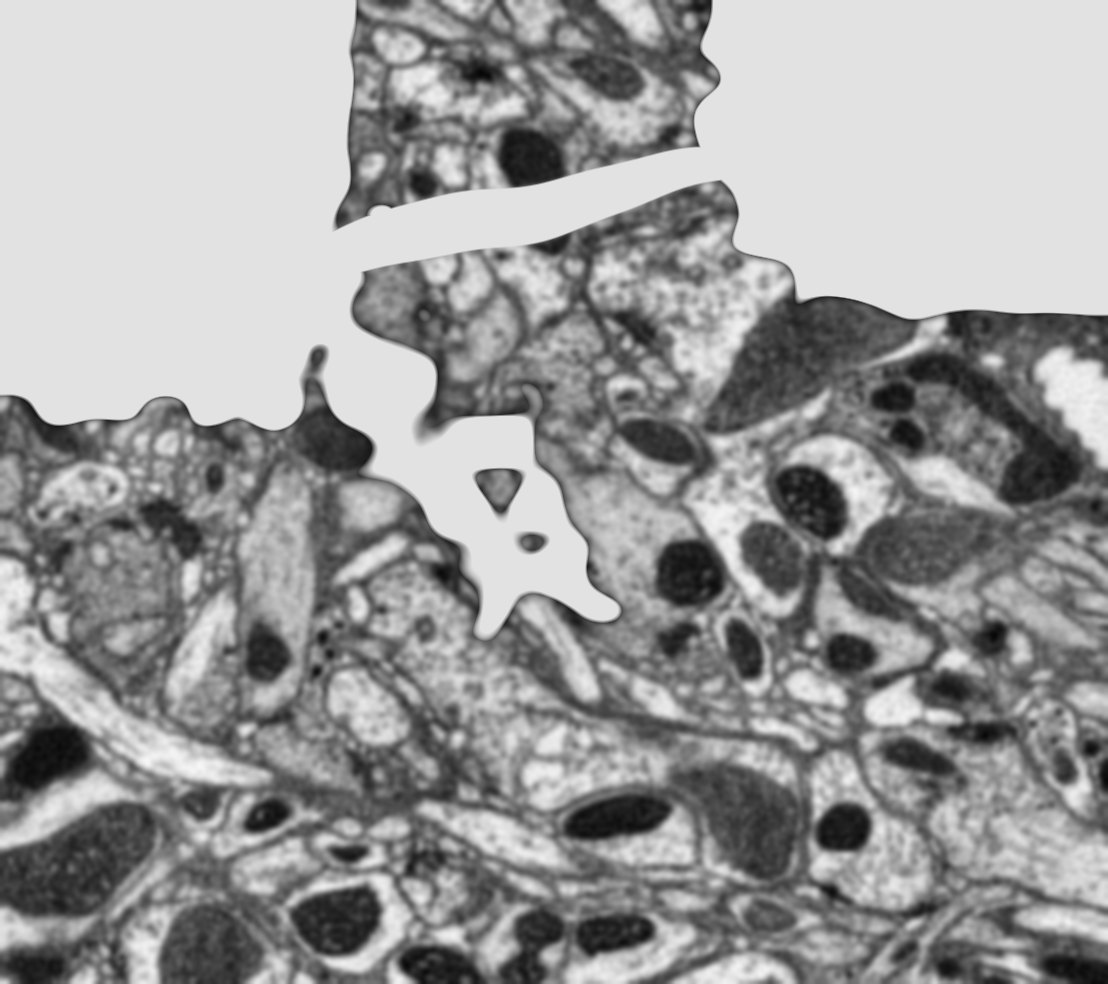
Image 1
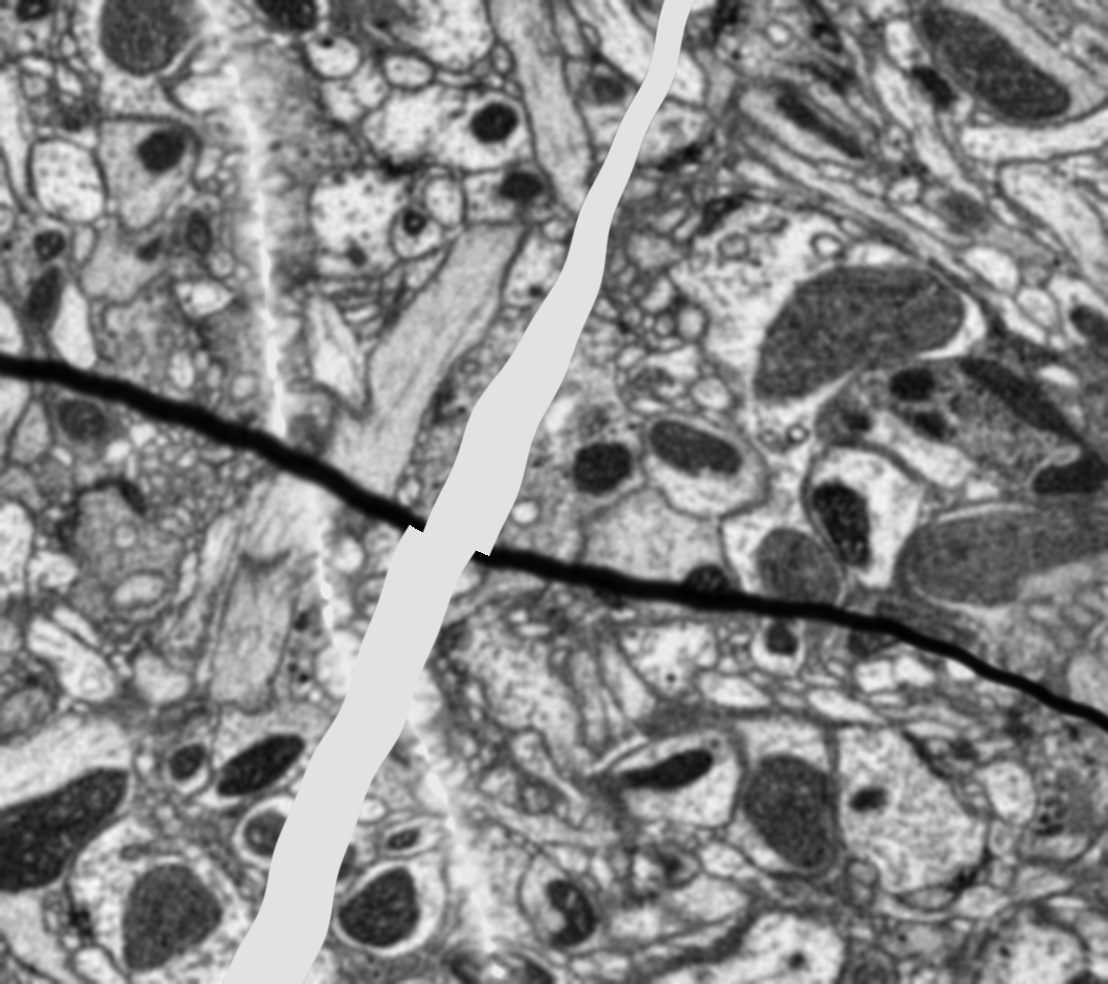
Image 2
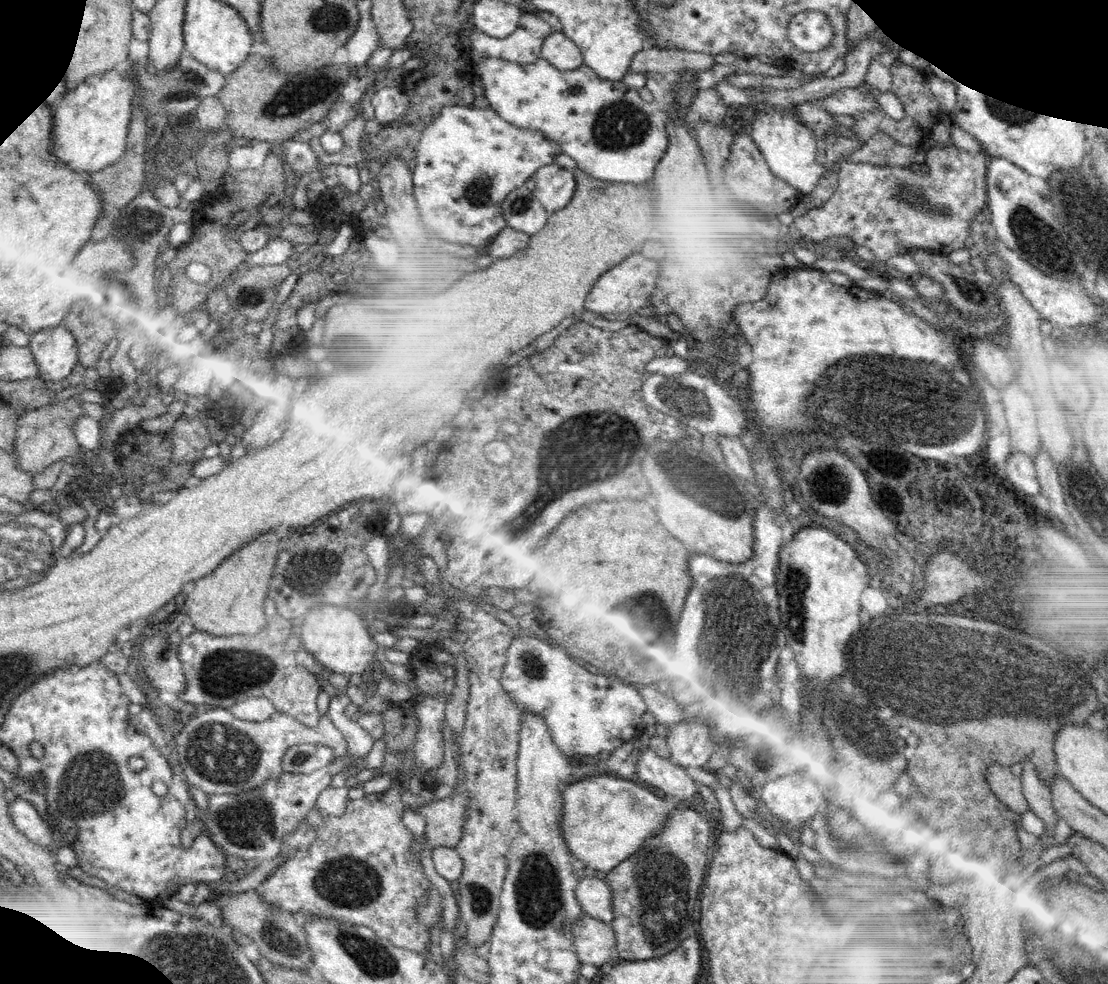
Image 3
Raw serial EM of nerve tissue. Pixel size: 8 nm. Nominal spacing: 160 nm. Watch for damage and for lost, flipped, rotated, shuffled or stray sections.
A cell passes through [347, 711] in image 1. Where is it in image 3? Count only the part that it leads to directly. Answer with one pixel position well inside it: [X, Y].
[337, 637]

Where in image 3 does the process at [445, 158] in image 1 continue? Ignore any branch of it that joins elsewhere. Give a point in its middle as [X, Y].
[556, 186]

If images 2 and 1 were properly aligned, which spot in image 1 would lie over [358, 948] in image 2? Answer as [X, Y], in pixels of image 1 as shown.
[332, 960]

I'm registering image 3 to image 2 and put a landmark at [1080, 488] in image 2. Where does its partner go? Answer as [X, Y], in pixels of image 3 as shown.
[1015, 626]

